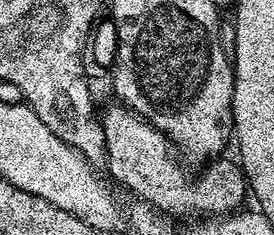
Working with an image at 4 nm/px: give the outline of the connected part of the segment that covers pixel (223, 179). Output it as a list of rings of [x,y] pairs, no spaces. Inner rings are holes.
[[[109,106],[109,111],[104,117],[102,115],[108,154],[106,171],[126,190],[133,191],[137,200],[152,204],[165,216],[223,217],[241,206],[239,203],[243,201],[244,195],[246,199],[246,180],[239,162],[232,160],[231,163],[225,157],[217,158],[205,166],[209,167],[204,171],[204,179],[196,179],[191,183],[187,173],[180,168],[176,160],[177,152],[167,137],[157,127],[151,127],[141,115],[135,115],[129,107],[115,106]]]

